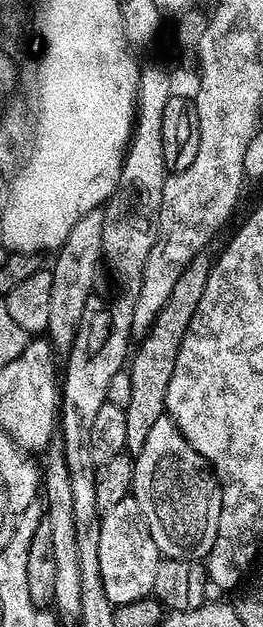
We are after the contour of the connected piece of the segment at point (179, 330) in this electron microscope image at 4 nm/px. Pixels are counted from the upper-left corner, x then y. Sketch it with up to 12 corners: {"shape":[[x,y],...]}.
{"shape":[[196,254],[128,360],[126,452],[166,411],[168,382],[215,257]]}

